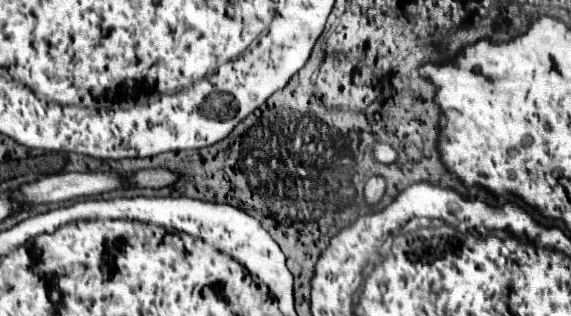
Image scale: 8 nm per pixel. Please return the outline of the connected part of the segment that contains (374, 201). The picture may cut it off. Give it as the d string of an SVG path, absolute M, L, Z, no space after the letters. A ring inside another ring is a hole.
M372 177L372 179L368 179L368 183L366 183L366 187L364 187L364 201L368 203L368 205L378 205L378 201L382 199L382 195L384 195L384 187L386 187L386 183L384 183L384 179L382 177Z

